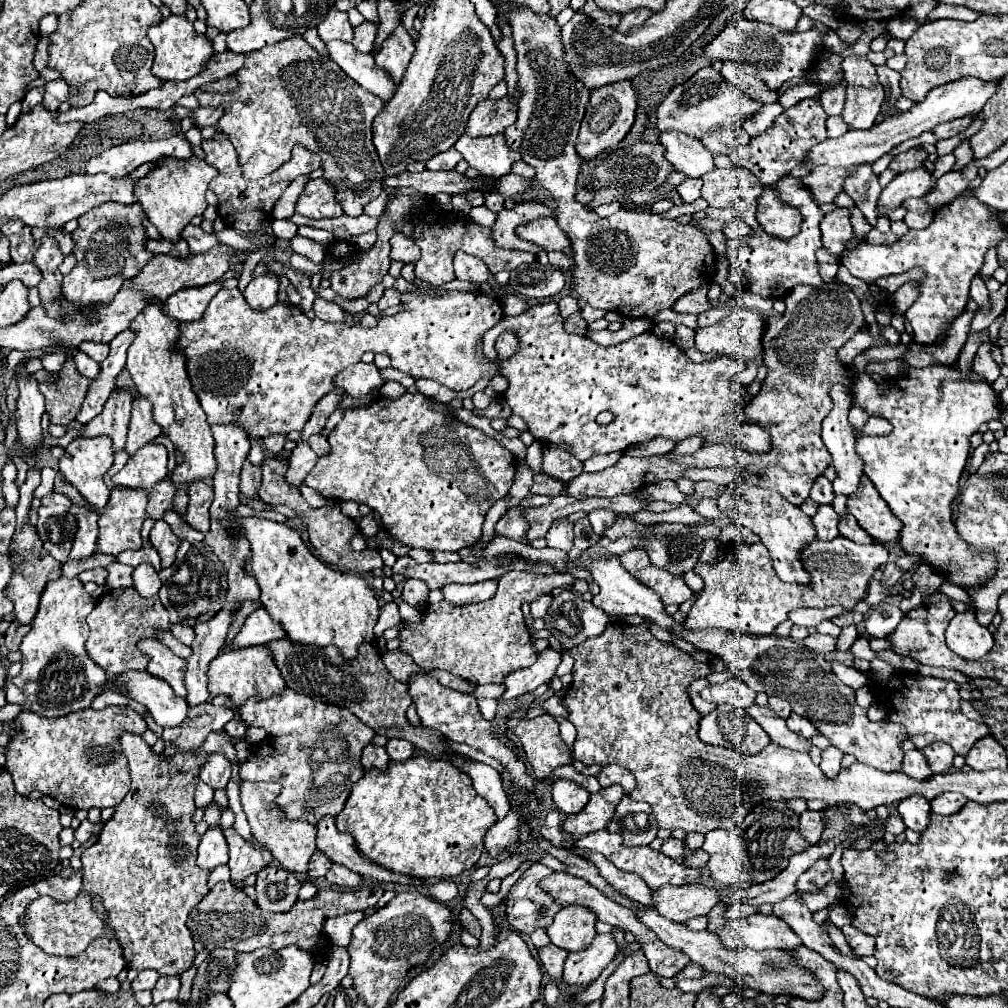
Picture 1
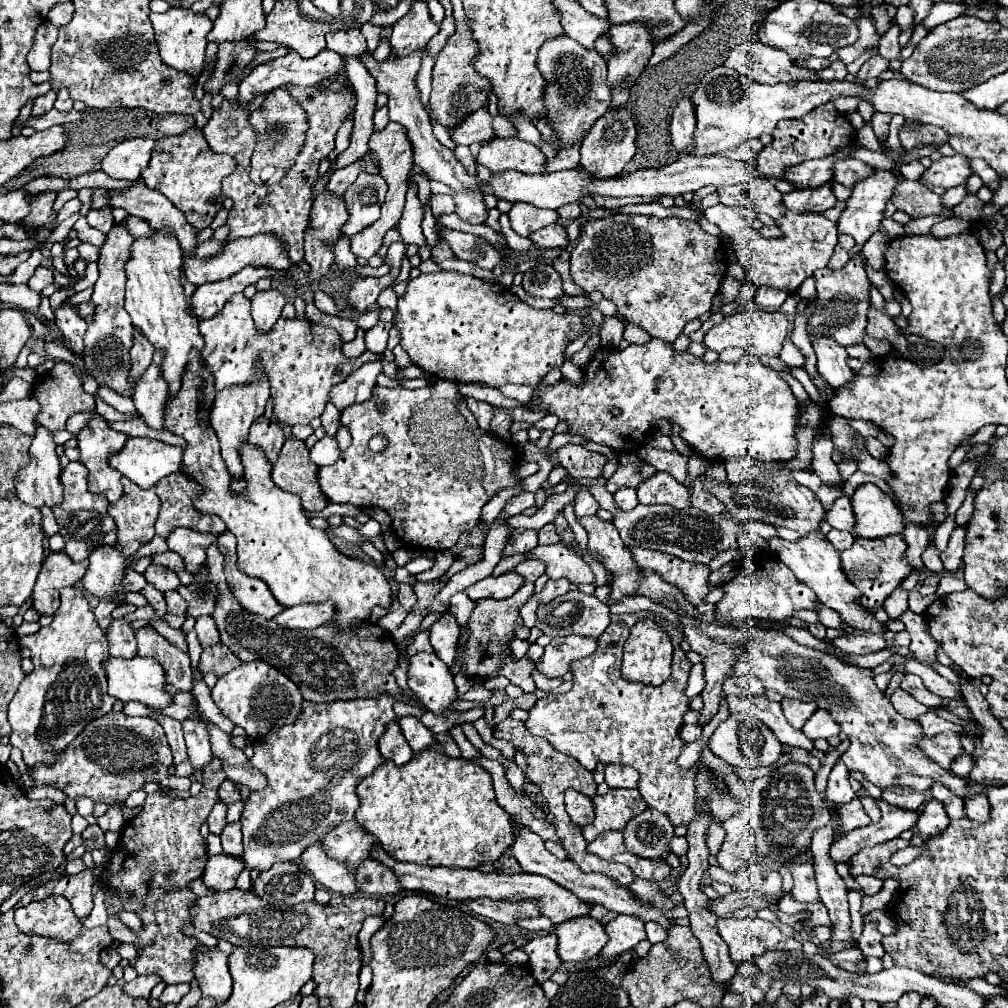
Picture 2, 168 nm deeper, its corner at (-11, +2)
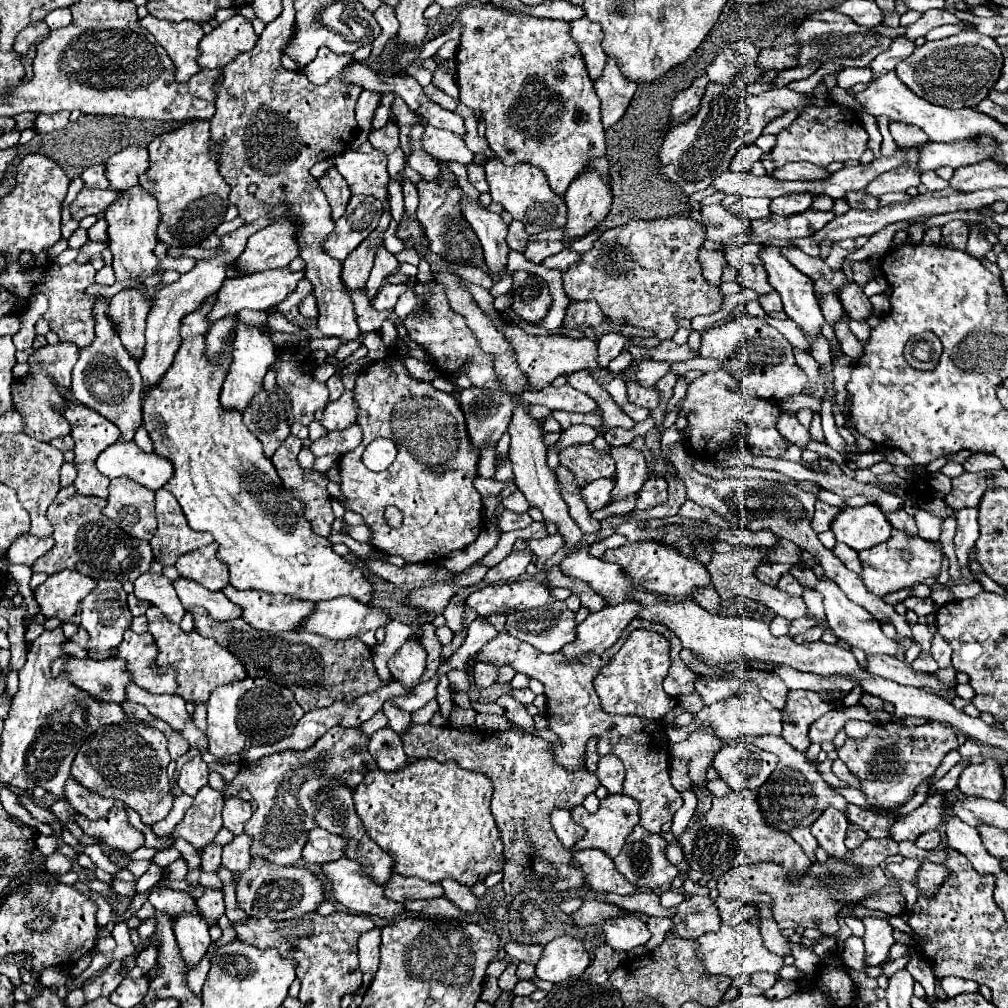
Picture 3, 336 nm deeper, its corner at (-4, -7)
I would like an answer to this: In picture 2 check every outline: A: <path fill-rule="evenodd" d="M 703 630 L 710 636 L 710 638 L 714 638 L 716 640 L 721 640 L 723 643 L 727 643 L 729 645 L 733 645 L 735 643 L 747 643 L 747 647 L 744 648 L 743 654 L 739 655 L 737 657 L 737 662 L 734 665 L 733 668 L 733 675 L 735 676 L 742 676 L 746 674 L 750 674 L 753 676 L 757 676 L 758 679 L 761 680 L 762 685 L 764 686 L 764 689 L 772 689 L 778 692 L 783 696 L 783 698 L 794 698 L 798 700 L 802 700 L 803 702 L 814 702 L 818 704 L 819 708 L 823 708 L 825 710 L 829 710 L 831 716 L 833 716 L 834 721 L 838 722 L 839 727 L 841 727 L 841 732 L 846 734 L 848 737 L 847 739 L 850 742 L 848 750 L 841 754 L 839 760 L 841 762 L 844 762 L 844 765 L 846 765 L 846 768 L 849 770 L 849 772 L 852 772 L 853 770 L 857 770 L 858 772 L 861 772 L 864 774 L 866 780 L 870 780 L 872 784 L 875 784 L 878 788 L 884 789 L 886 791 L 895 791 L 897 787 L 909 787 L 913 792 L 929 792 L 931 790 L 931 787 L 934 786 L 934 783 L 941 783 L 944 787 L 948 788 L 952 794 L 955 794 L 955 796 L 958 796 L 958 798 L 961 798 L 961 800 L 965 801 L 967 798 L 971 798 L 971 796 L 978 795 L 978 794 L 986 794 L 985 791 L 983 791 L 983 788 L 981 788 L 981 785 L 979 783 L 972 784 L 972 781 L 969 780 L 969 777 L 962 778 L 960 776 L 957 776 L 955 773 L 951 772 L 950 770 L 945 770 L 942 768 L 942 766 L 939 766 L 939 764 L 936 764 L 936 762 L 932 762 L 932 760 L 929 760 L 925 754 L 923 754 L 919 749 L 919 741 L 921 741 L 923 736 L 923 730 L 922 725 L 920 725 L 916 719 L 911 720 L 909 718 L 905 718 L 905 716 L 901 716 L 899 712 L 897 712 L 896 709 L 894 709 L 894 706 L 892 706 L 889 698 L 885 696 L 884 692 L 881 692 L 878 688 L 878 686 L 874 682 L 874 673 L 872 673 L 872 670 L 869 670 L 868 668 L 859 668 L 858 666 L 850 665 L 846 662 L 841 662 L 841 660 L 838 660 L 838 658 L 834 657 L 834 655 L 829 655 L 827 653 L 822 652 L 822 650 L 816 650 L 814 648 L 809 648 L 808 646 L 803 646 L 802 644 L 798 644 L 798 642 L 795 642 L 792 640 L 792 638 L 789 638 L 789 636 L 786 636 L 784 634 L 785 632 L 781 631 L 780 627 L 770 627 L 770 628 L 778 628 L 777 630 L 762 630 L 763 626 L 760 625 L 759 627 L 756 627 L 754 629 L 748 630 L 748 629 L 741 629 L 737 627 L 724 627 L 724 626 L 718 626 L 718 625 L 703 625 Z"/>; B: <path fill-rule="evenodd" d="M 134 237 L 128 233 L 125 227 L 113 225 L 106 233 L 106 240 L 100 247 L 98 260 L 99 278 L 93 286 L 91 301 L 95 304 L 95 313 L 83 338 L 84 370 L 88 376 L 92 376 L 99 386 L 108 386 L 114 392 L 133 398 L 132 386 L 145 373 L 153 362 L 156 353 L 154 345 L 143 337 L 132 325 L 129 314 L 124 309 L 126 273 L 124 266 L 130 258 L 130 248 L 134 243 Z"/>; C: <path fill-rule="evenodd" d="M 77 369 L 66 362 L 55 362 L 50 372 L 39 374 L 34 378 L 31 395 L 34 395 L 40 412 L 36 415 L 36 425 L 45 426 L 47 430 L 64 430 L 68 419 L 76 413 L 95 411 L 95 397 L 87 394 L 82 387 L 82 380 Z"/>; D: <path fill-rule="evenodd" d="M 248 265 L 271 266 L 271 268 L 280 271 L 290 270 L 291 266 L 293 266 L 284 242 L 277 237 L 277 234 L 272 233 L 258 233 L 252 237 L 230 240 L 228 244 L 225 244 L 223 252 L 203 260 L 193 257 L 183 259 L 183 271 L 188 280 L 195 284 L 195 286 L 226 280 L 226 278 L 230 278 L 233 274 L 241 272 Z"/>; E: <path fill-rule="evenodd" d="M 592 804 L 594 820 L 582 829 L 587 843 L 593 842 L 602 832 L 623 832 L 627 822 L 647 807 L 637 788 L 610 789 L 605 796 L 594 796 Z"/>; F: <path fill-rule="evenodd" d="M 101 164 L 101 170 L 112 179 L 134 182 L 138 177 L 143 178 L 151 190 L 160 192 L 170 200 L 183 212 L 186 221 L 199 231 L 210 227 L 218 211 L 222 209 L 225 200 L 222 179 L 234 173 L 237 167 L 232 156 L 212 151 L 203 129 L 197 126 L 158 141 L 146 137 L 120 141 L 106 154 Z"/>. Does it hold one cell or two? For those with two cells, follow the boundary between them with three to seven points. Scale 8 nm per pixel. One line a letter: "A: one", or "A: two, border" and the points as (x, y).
A: one
B: two, border (134, 328), (132, 330), (132, 345), (129, 348), (129, 376), (133, 384)
C: one
D: one
E: one
F: two, border (156, 141), (151, 149), (149, 162), (140, 173), (141, 176)

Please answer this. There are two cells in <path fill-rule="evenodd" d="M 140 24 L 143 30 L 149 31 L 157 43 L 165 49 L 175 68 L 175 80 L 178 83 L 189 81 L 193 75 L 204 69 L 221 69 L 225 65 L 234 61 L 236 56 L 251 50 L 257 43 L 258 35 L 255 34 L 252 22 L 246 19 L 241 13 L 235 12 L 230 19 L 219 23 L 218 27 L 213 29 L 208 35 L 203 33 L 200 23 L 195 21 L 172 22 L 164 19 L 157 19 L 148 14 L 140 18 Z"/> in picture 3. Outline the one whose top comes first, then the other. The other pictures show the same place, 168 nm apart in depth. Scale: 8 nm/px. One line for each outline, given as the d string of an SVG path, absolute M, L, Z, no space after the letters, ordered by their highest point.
M238 10L230 19L219 23L199 42L199 66L204 69L221 69L234 61L237 55L255 47L258 35L251 24Z
M148 14L140 18L140 24L169 55L178 83L185 83L199 73L198 46L201 38L206 36L200 23L190 20L172 22Z

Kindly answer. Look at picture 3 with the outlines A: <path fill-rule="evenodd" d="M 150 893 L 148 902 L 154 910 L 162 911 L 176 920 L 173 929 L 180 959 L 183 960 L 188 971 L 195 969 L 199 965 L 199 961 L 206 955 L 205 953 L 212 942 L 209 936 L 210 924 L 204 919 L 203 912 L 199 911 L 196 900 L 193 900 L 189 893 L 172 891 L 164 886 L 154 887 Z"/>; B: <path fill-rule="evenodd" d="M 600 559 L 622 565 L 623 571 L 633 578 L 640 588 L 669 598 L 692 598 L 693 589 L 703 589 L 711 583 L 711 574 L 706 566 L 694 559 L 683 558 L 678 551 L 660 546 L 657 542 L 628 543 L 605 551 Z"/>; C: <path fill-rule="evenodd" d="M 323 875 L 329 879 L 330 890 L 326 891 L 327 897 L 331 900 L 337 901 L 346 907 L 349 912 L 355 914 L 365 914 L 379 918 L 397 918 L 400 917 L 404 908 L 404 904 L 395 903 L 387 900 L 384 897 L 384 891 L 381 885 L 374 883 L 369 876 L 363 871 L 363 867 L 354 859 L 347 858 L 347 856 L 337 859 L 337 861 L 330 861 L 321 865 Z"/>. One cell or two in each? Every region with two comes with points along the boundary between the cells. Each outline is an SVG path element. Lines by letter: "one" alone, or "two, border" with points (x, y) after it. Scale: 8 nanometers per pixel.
A: two, border (203, 918), (197, 913), (182, 913), (175, 919)
B: one
C: one

